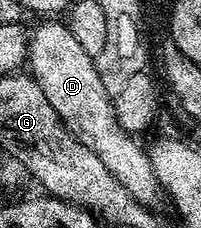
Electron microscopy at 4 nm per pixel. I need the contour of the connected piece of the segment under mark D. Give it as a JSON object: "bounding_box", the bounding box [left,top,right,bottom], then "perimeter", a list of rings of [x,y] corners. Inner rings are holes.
{"bounding_box":[27,20,163,208],"perimeter":[[[41,20],[28,35],[27,70],[31,77],[43,88],[43,96],[47,96],[47,104],[55,108],[61,117],[65,129],[79,140],[107,167],[107,172],[139,200],[139,204],[153,208],[157,201],[162,201],[163,194],[157,184],[157,177],[149,159],[149,150],[141,147],[136,137],[126,134],[115,116],[113,98],[103,88],[99,80],[97,63],[81,45],[71,36],[68,25],[61,20]]]}

